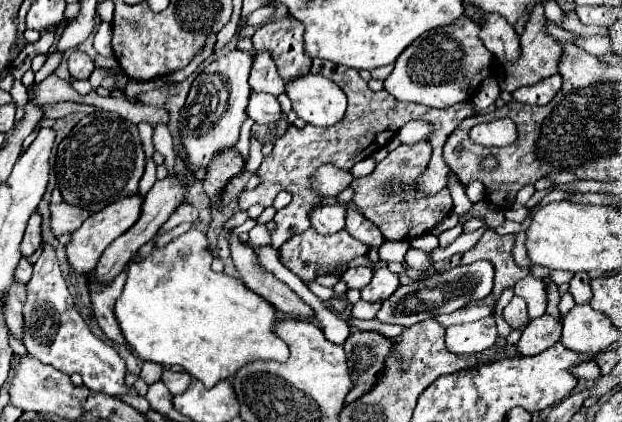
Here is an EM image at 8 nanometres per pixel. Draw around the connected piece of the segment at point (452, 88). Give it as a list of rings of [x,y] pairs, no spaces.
[[[460,17],[450,25],[438,27],[414,39],[400,53],[394,71],[384,81],[386,91],[398,101],[412,101],[436,109],[446,109],[456,103],[470,101],[480,83],[490,77],[494,65],[494,57],[482,45],[478,33],[480,29],[472,19]]]

